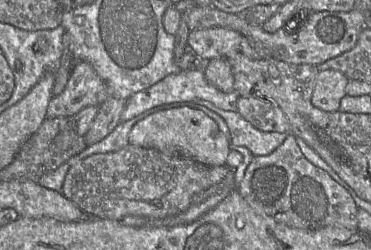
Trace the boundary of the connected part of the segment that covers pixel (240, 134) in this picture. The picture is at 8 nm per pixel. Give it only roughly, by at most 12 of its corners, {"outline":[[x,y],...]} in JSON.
{"outline":[[207,100],[193,102],[221,116],[231,144],[253,156],[271,154],[289,135],[260,131],[238,111]]}

